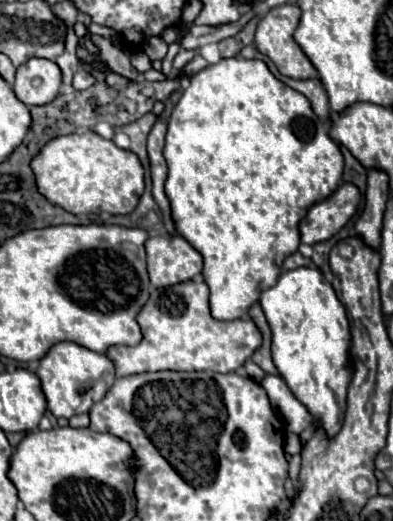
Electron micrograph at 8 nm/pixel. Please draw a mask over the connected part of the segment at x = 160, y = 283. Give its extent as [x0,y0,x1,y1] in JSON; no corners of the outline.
[146,233,202,287]

